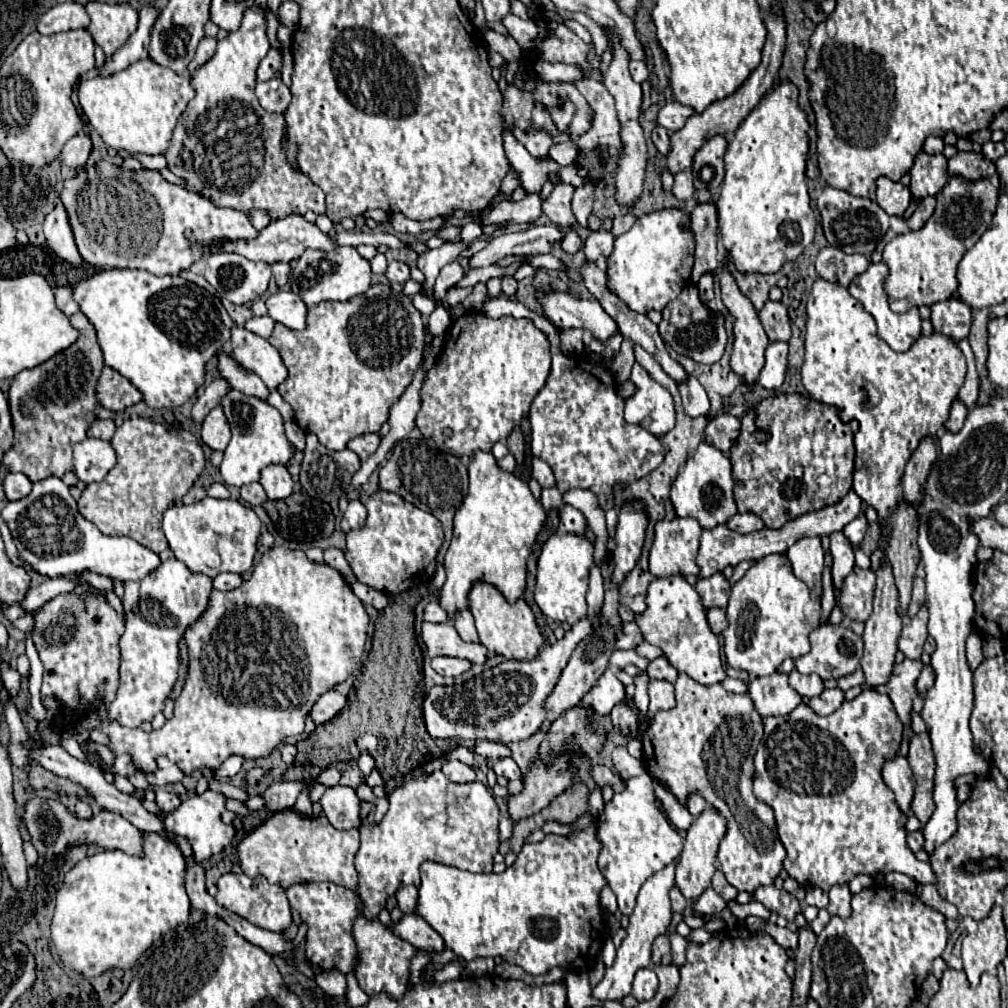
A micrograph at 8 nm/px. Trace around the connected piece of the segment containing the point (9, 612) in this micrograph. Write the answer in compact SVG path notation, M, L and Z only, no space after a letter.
M15 604L15 606L3 606L1 610L3 610L3 614L5 614L9 620L17 620L17 618L21 618L21 616L25 616L25 614L31 614L31 616L37 614L37 610L27 612L27 610L23 610L19 604Z

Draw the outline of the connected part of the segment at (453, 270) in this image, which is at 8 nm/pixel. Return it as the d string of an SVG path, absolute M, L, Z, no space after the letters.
M449 262L449 264L439 272L439 276L437 276L437 282L435 282L435 292L437 292L437 296L441 298L441 296L447 292L447 288L449 288L451 284L455 284L457 280L461 280L463 276L465 276L463 268L461 268L457 262Z

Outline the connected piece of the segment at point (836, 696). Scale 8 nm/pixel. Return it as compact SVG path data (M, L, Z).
M827 688L819 696L815 696L815 698L809 700L809 706L819 716L833 714L841 704L843 704L843 690L841 688L831 688L831 690Z

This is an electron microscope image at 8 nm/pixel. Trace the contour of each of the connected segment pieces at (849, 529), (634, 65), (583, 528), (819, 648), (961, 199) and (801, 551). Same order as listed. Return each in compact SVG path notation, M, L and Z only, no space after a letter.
M859 514L855 520L851 520L851 522L843 528L843 534L845 534L845 538L847 538L851 544L859 546L861 540L863 540L863 536L865 536L865 530L867 530L867 518L865 518L865 514Z
M637 60L629 62L629 72L631 72L631 76L633 76L635 82L643 82L649 76L649 70L647 70L645 62L637 62Z
M565 504L561 508L559 516L561 516L559 518L559 530L561 532L573 532L573 534L585 534L587 536L587 532L589 532L587 520L585 520L585 516L577 508Z
M827 622L817 630L813 630L813 634L809 634L809 642L811 642L811 650L795 660L795 668L801 674L819 674L823 680L827 680L827 678L847 676L855 672L855 668L859 666L859 660L863 654L863 642L861 642L861 636L857 636L853 630Z
M951 178L937 194L937 210L929 222L917 232L895 236L883 250L883 262L889 268L889 274L883 280L883 288L889 296L889 308L903 314L913 306L919 308L949 300L957 292L957 264L987 230L995 206L997 186L989 178L985 178L985 182Z
M801 538L801 542L795 542L787 550L793 574L809 586L813 600L819 600L823 594L823 582L821 582L821 574L825 568L823 556L825 552L821 548L819 538Z

